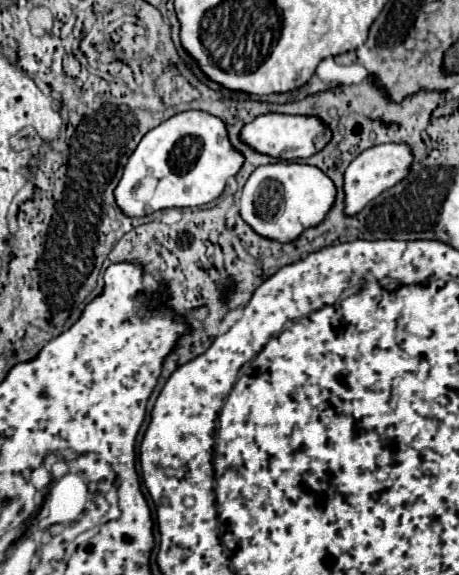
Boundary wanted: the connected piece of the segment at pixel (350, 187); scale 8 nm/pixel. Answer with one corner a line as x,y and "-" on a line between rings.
379,144
373,146
365,152
361,152
345,170
345,216
357,216
367,202
371,202
375,196
379,196
381,192
389,190
391,186
395,186
397,182
401,182
401,178
405,178
405,174
409,174
409,166
411,166
411,148
407,144

